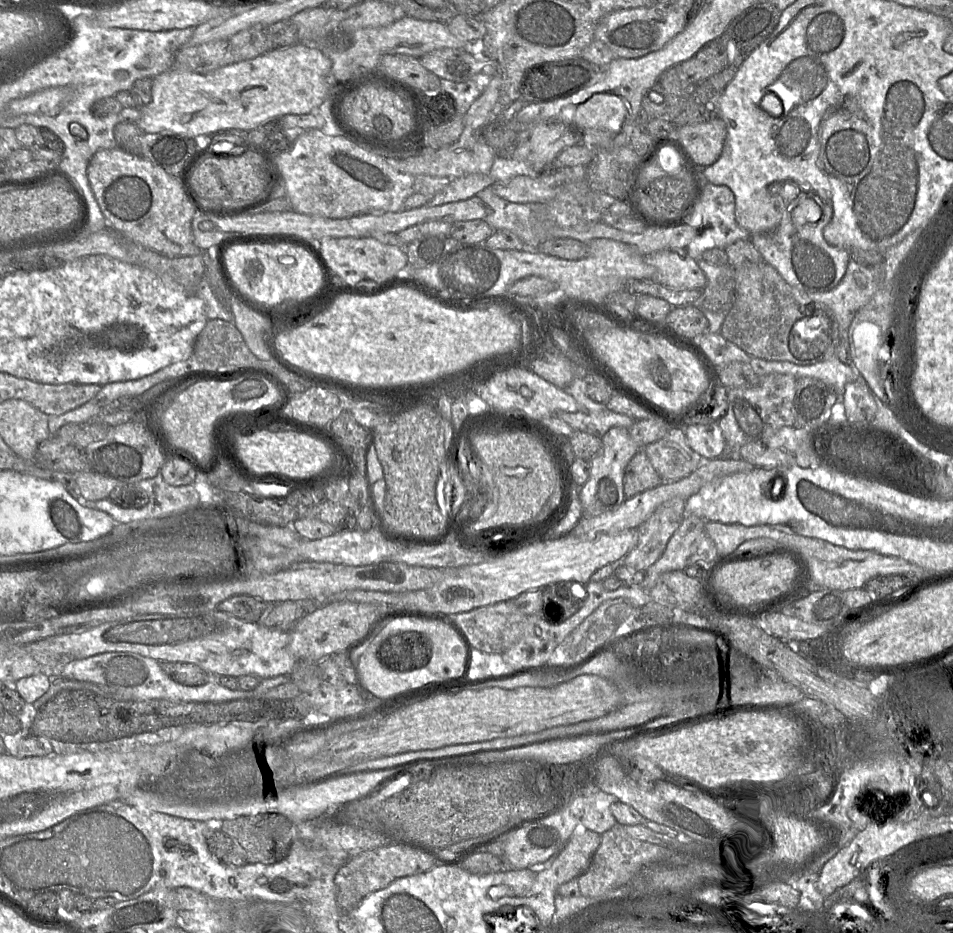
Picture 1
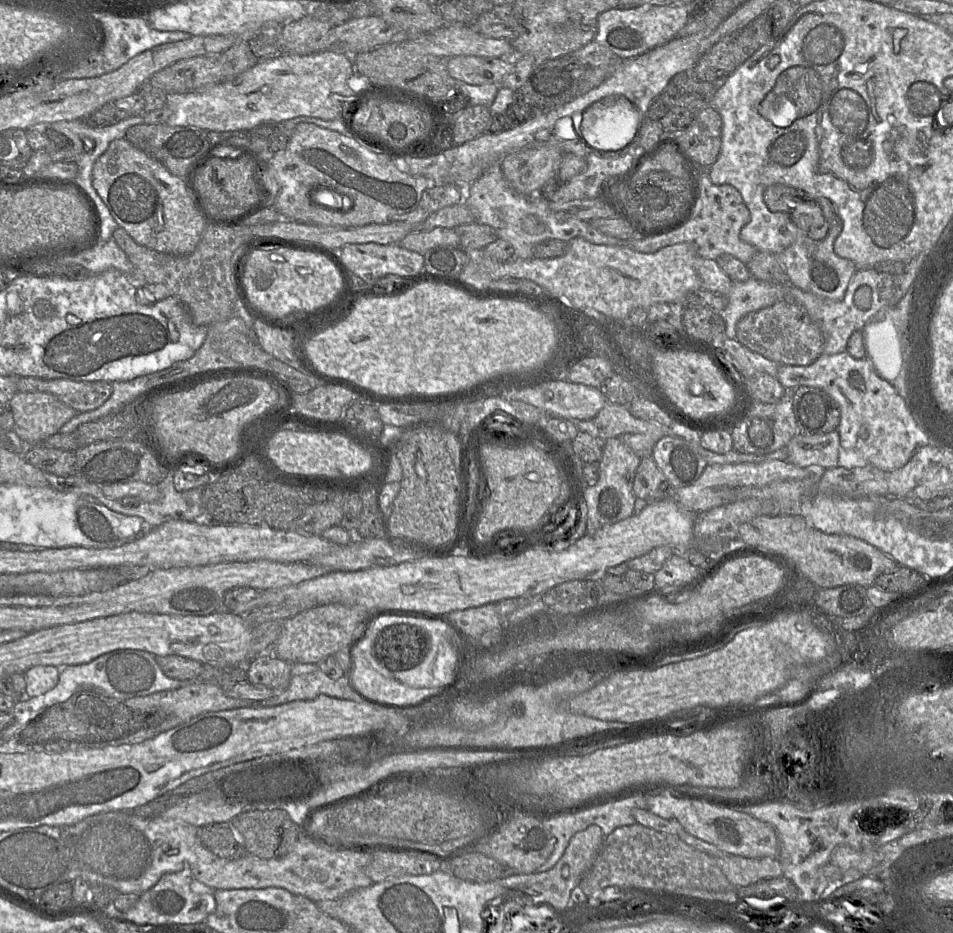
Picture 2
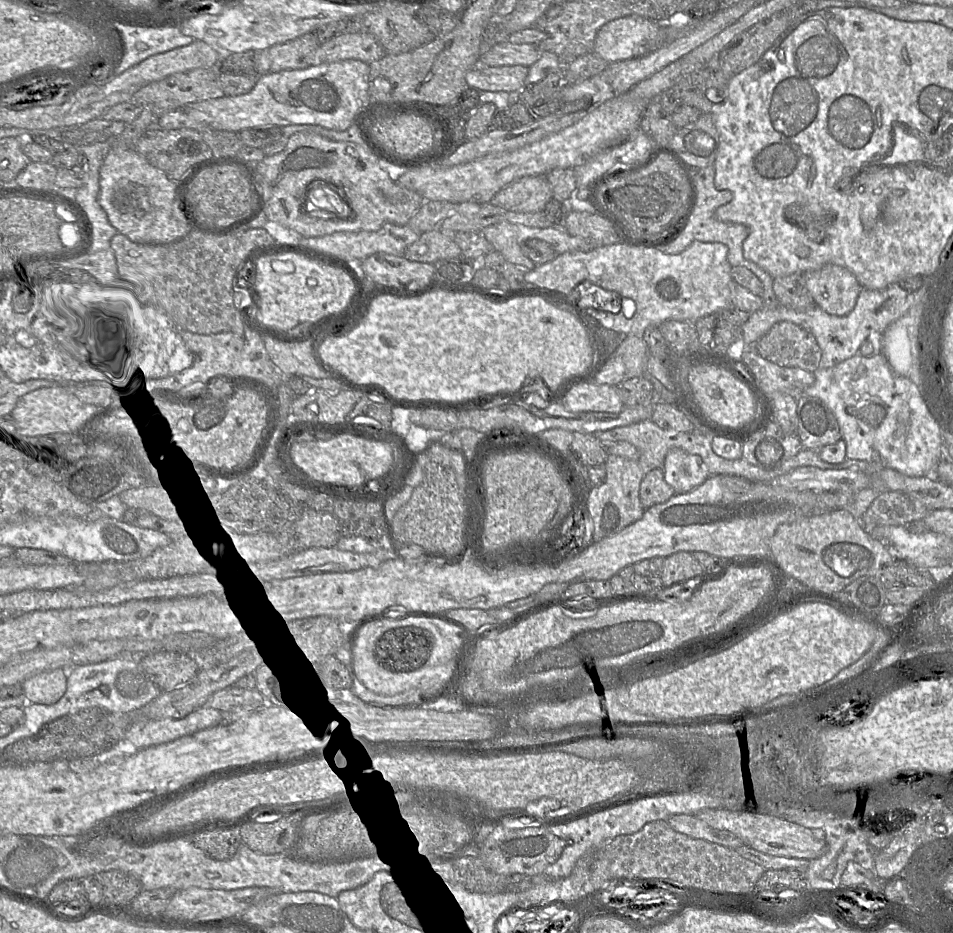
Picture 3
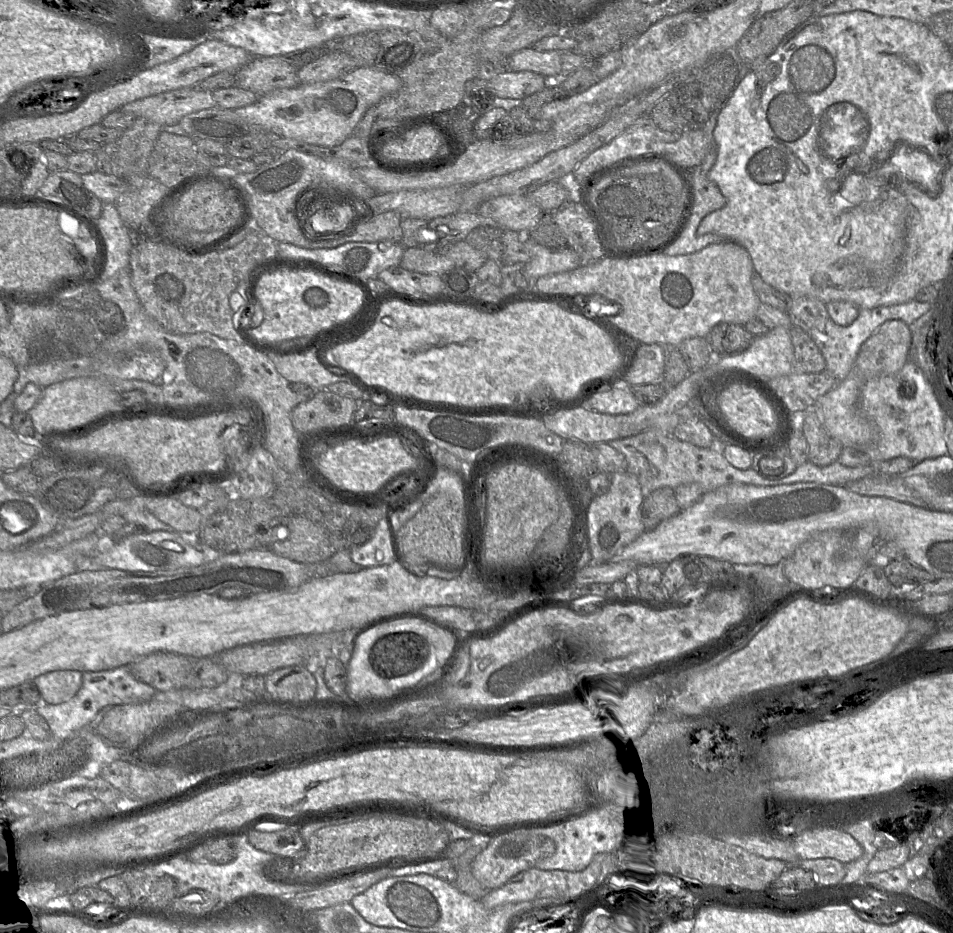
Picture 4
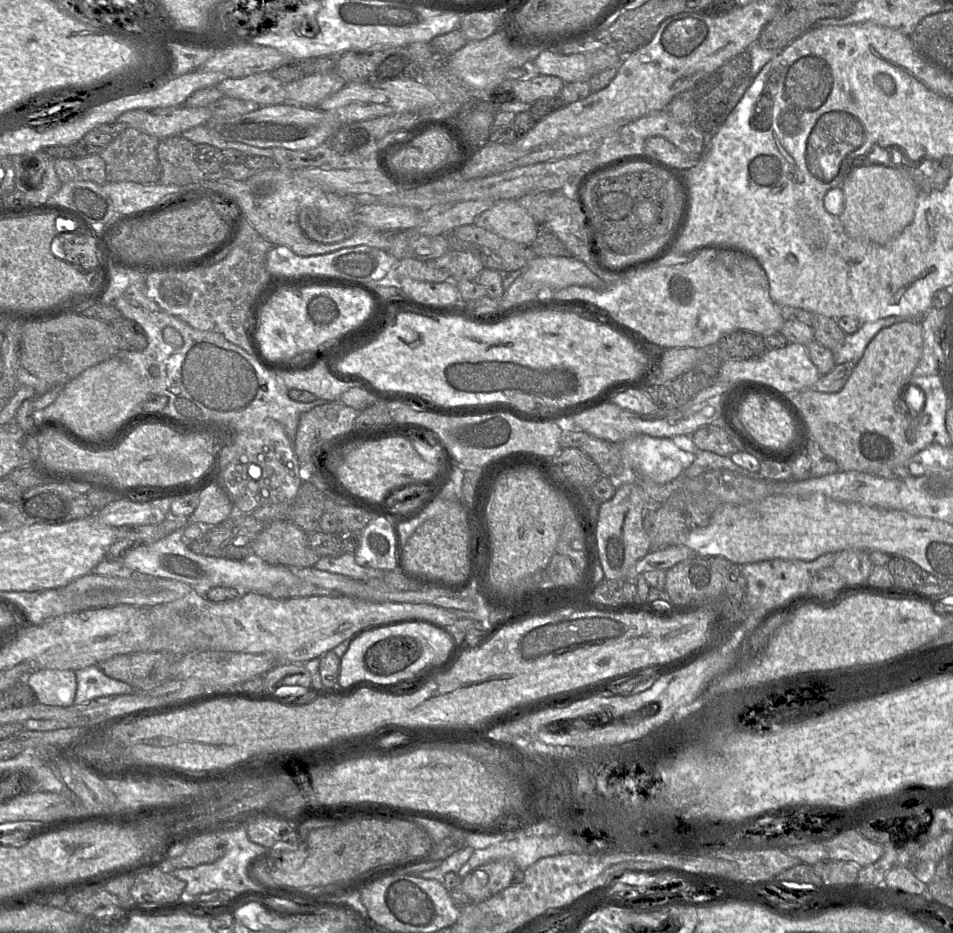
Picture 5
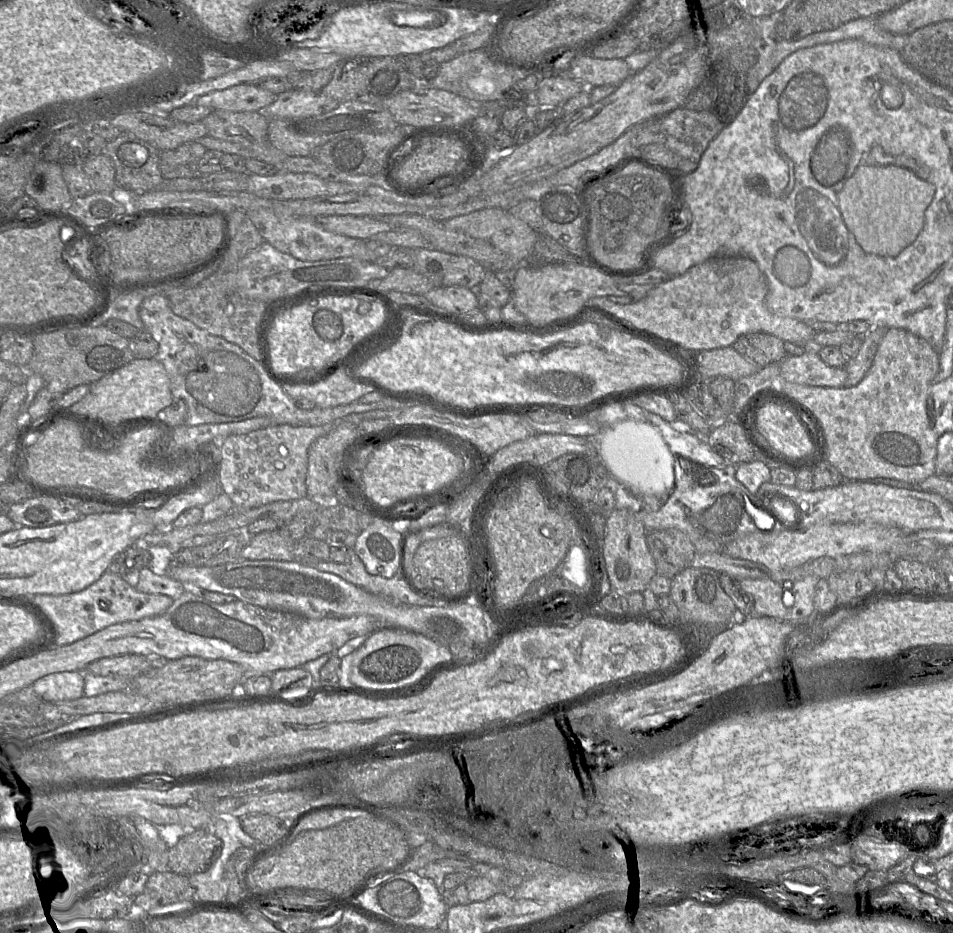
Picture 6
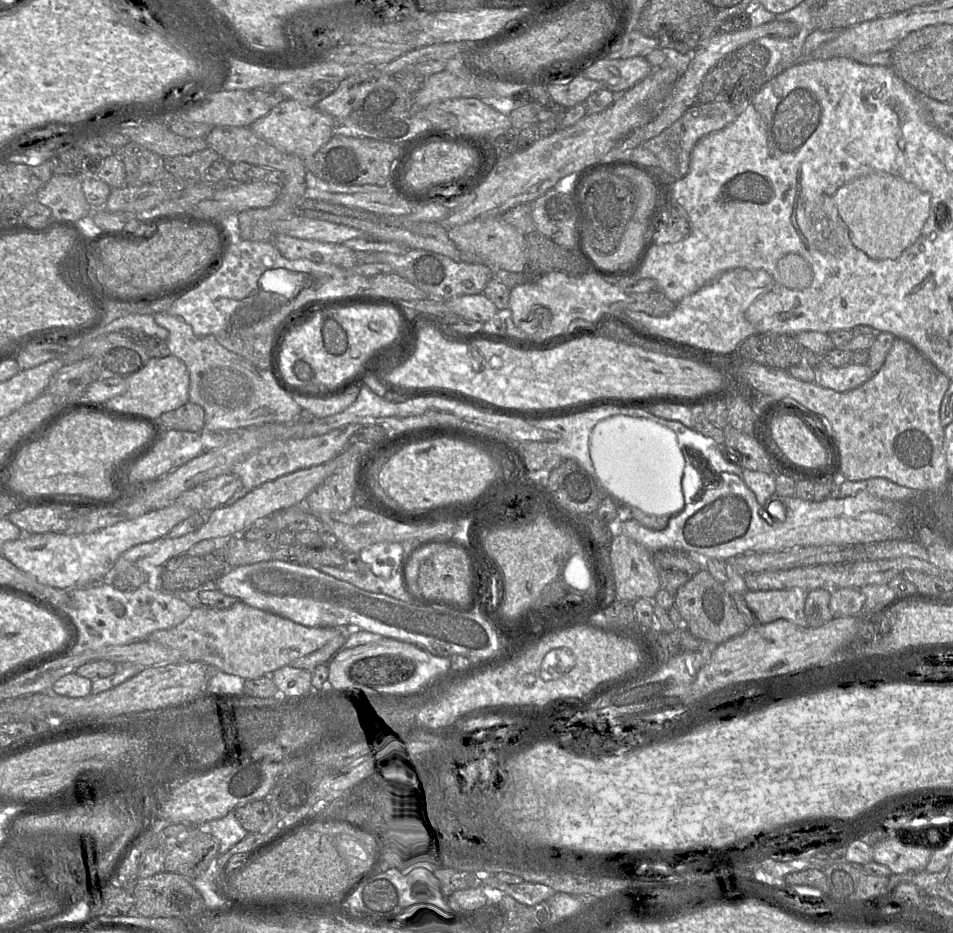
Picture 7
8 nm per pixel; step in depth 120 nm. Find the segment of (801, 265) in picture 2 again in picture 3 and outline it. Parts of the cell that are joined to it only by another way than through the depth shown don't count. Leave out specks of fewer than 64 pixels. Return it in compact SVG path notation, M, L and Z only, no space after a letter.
M827 264L803 276L815 303L824 311L844 316L854 309L862 286L849 269Z

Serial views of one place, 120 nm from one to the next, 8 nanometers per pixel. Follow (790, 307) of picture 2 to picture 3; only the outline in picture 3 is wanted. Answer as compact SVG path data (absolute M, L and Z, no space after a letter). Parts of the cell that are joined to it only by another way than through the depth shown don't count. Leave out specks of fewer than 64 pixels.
M790 321L774 324L756 342L755 351L780 366L798 367L811 372L820 367L821 349L816 338Z

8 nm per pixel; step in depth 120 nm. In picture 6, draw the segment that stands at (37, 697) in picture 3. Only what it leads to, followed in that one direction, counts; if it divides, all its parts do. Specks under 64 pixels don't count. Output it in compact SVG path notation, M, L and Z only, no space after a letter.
M65 671L49 674L35 681L32 687L43 701L55 703L76 700L84 695L84 672Z

